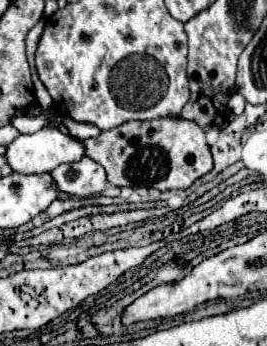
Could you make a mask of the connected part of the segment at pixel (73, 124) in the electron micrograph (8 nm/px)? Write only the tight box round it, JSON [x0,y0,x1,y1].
[59,115,101,139]

